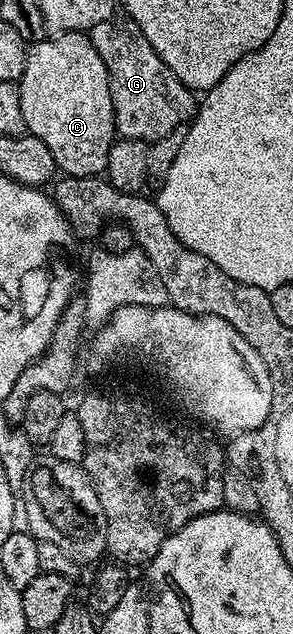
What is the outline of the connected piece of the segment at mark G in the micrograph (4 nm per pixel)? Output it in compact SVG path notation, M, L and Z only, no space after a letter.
M114 17L99 21L99 25L92 27L87 34L109 70L115 123L120 138L142 139L151 144L159 137L167 137L171 129L186 126L197 114L198 96L183 85L167 65L163 65L151 41L143 37L143 29L139 29L132 19Z

